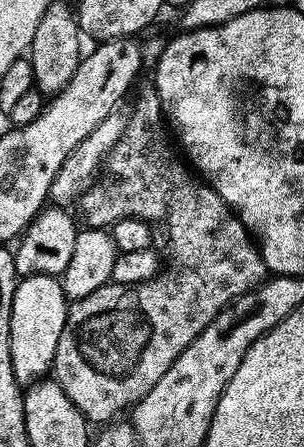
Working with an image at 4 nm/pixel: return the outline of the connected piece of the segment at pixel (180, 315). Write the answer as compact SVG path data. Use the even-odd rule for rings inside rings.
M146 85L138 93L128 117L129 124L123 137L119 137L115 149L111 149L105 158L105 165L93 184L81 194L80 218L85 218L89 222L86 224L93 229L112 228L120 219L141 219L156 229L160 238L161 235L165 238L170 263L166 271L164 268L151 279L132 285L106 285L95 289L95 293L86 299L70 302L63 333L59 333L51 375L77 406L79 413L83 413L93 425L108 424L114 417L120 416L117 414L124 407L125 410L132 408L157 384L159 377L171 369L179 353L183 353L187 345L191 345L191 341L195 341L195 337L199 337L199 333L211 325L213 318L228 303L259 286L267 278L265 262L252 234L245 230L233 208L228 207L208 183L198 178L179 154L167 120L161 113L156 87Z

